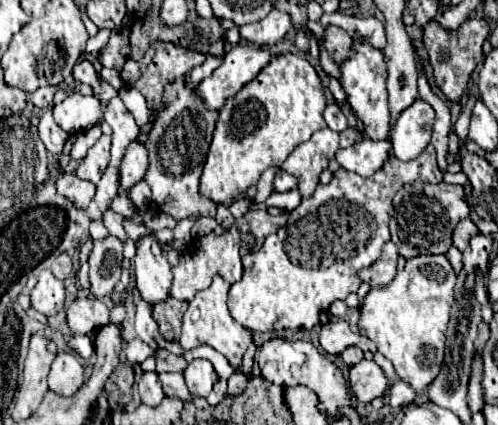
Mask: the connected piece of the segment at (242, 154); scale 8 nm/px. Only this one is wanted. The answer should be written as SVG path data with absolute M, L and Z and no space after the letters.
M295 54L273 56L273 60L221 108L199 192L215 204L233 204L241 192L259 182L267 168L279 168L301 142L327 126L323 108L325 94L315 68Z

